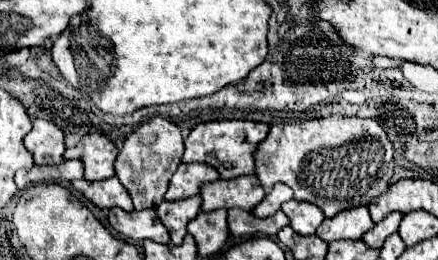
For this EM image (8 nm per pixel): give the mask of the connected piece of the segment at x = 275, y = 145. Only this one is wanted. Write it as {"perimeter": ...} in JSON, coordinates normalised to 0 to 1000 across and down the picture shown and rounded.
{"perimeter":[[[747,446],[696,469],[623,477],[610,531],[591,546],[582,577],[582,677],[605,738],[619,738],[623,708],[646,700],[674,738],[674,769],[710,777],[728,792],[747,838],[760,838],[788,800],[838,792],[852,762],[870,754],[888,723],[897,677],[897,554],[879,500],[847,454],[815,446]]]}

